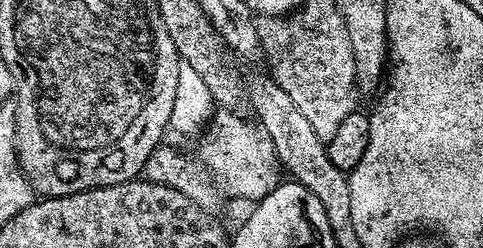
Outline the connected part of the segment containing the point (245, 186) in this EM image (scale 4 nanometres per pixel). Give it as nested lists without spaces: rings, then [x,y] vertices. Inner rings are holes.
[[[224,112],[220,126],[209,125],[204,138],[202,161],[210,171],[215,185],[232,198],[259,200],[267,196],[277,185],[282,167],[274,152],[274,144],[259,125],[247,126],[240,118],[231,118]]]

